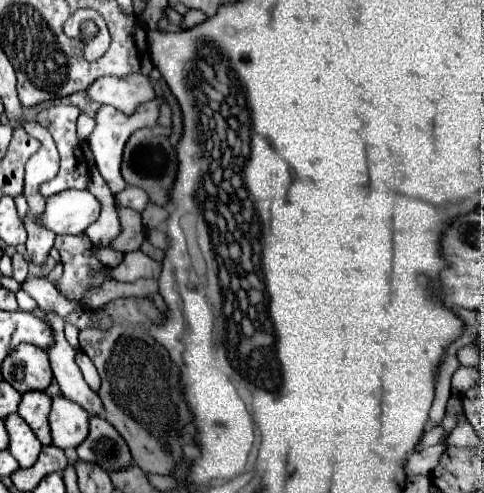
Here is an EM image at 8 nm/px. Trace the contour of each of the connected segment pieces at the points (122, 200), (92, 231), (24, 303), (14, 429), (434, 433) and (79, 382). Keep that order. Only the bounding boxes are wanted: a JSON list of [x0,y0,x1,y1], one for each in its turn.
[[115,186,149,212],[87,192,121,248],[16,290,38,312],[5,414,41,468],[417,426,445,451],[47,314,103,416]]

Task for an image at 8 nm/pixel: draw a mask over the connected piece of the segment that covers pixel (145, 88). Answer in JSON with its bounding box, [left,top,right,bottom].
[87,74,157,114]

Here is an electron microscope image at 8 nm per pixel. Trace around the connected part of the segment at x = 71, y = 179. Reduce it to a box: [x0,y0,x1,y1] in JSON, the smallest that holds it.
[37,106,89,196]

